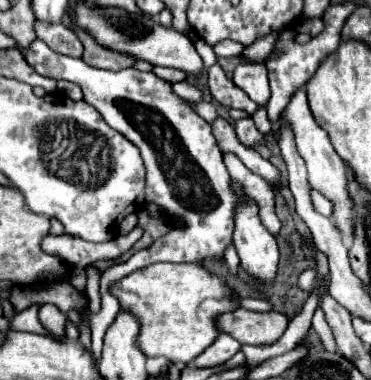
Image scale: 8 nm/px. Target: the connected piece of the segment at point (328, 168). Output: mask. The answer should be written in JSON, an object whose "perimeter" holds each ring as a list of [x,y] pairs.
{"perimeter":[[[298,89],[292,95],[292,101],[284,107],[284,111],[280,113],[280,121],[284,121],[292,133],[294,133],[294,143],[296,149],[300,153],[300,157],[306,161],[308,167],[308,181],[312,185],[312,189],[320,191],[322,195],[326,195],[328,199],[332,199],[334,203],[334,223],[342,233],[352,233],[354,227],[354,213],[352,213],[352,201],[348,197],[348,189],[346,189],[346,177],[344,177],[344,161],[336,155],[328,133],[324,133],[324,129],[320,129],[320,125],[316,125],[308,101],[306,101],[306,91]]]}

